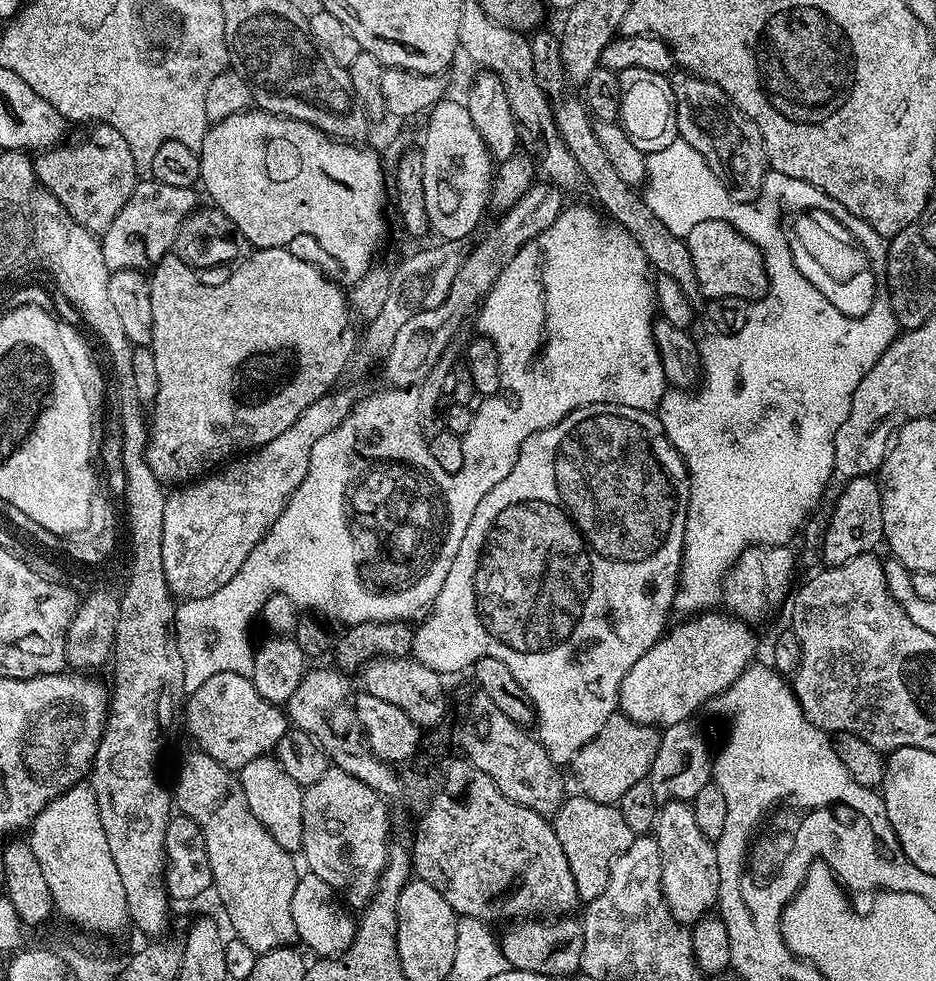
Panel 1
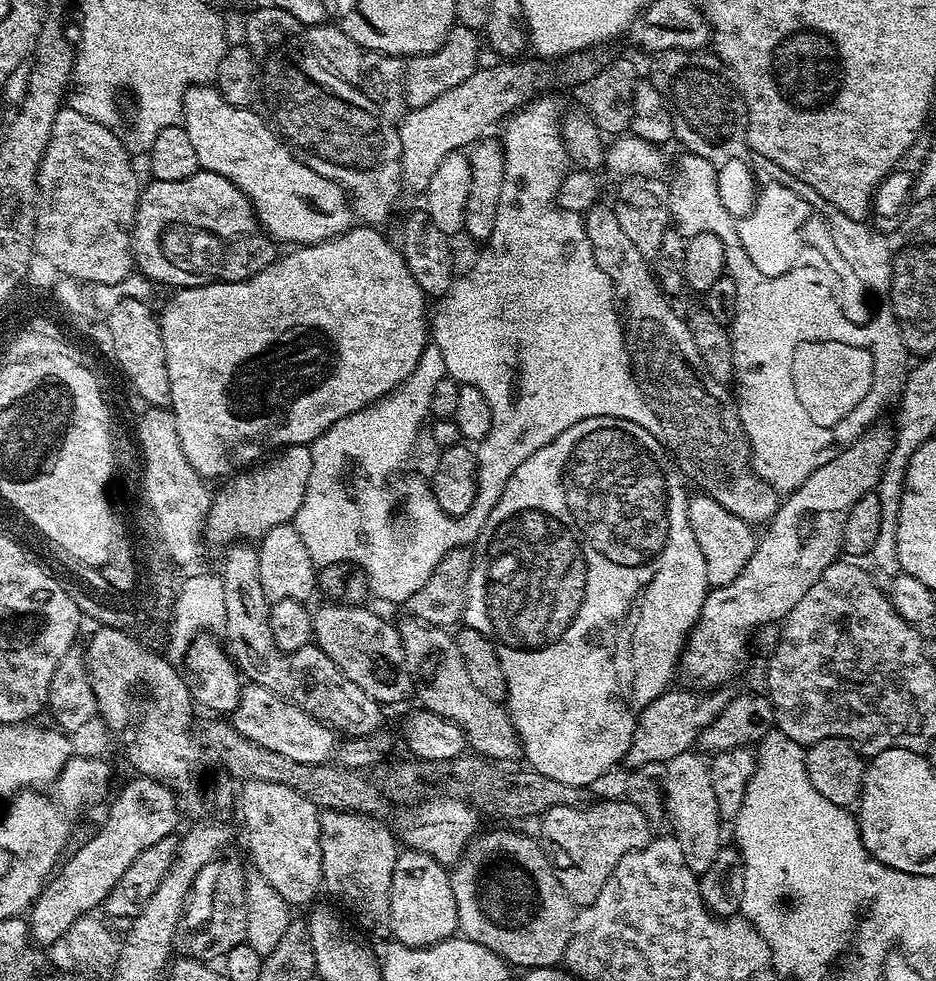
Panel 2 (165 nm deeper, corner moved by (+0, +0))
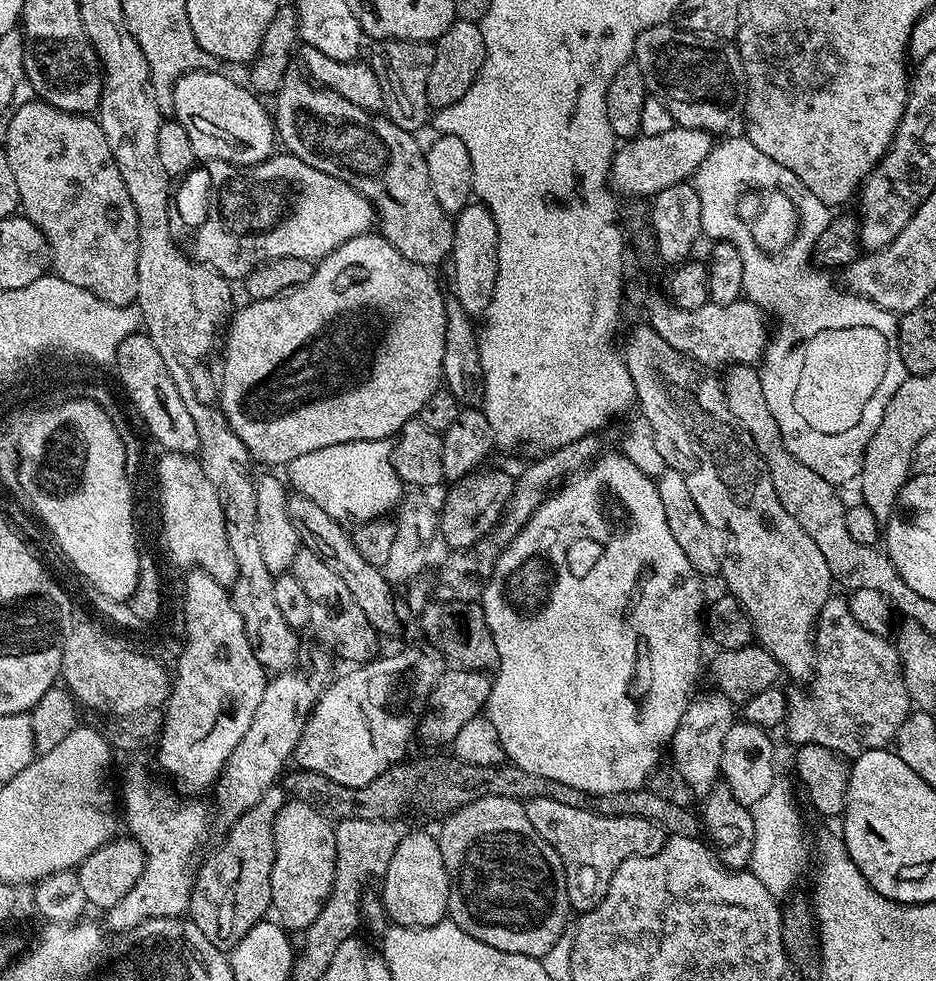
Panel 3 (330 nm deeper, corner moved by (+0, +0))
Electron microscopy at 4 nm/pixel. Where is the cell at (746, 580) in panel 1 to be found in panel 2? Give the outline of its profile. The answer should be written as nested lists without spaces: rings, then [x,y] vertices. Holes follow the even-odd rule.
[[[696,494],[688,501],[688,517],[690,530],[694,530],[694,539],[702,550],[702,558],[706,558],[706,578],[712,588],[726,586],[726,582],[734,582],[738,574],[750,562],[756,549],[758,539],[753,525],[747,524],[742,518],[730,514],[712,496]]]

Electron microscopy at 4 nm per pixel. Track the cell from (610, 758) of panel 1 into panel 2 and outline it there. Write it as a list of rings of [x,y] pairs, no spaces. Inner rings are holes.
[[[680,686],[680,689],[663,692],[650,706],[641,710],[636,717],[634,738],[628,747],[626,760],[632,768],[637,768],[650,762],[665,765],[670,758],[678,758],[678,754],[689,751],[697,743],[700,732],[706,728],[727,706],[730,692],[727,687],[721,686],[715,690],[689,690]]]

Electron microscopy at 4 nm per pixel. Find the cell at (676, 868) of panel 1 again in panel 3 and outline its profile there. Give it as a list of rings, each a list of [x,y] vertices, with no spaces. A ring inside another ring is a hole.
[[[718,690],[711,691],[705,696],[697,695],[689,703],[688,709],[682,714],[682,722],[678,722],[678,730],[674,730],[674,738],[670,745],[671,767],[676,768],[678,774],[682,774],[689,793],[696,798],[705,796],[718,782],[722,742],[726,739],[726,730],[730,730],[734,722],[733,701],[726,699]]]

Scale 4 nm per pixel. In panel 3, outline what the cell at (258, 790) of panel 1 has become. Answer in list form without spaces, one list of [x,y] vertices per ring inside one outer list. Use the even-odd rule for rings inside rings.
[[[290,800],[276,816],[275,864],[271,867],[271,900],[273,913],[278,914],[277,921],[287,931],[303,932],[310,927],[333,888],[334,866],[337,858],[336,831],[333,823],[319,809],[304,801]]]

